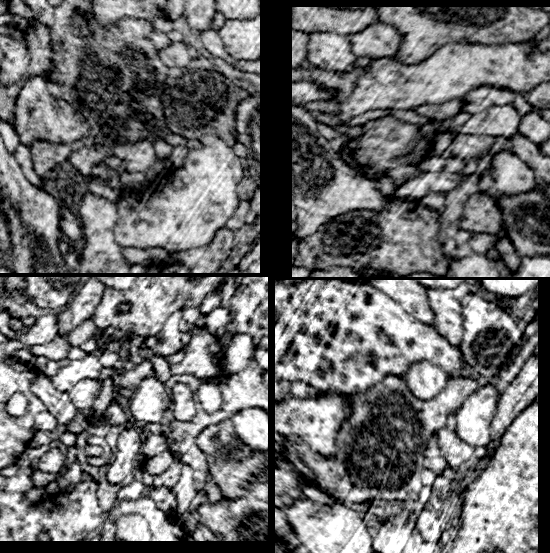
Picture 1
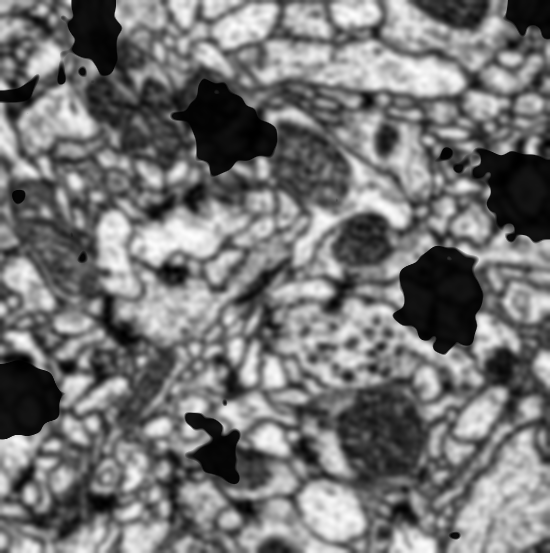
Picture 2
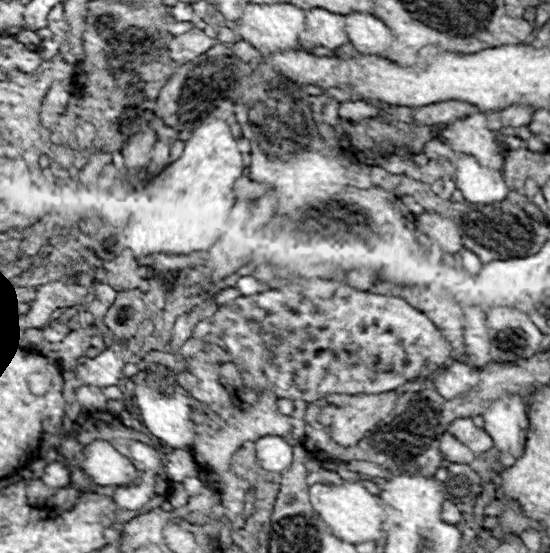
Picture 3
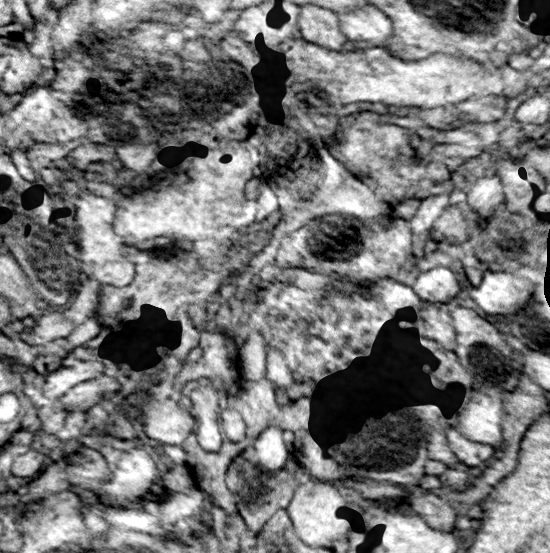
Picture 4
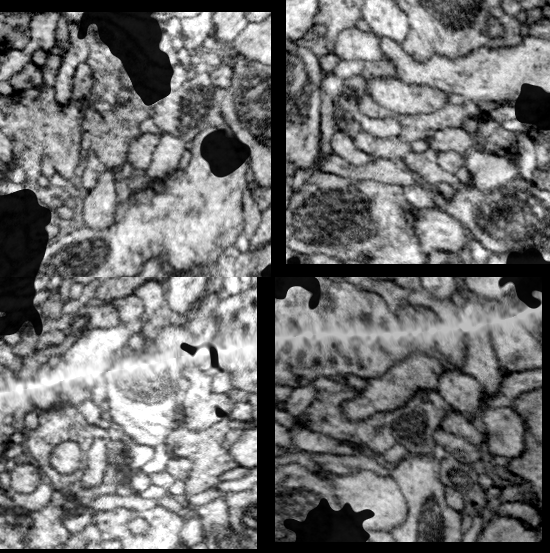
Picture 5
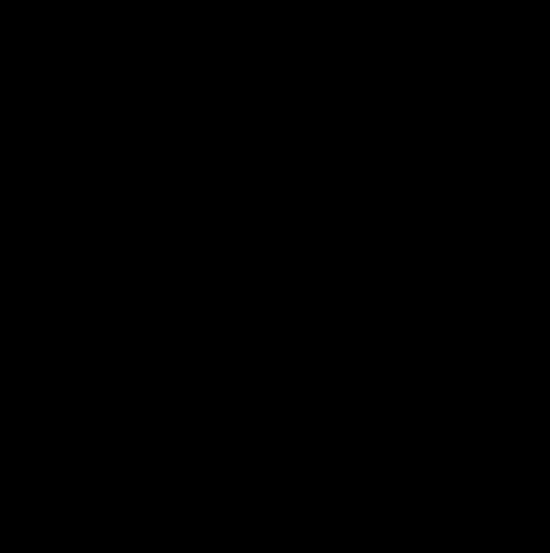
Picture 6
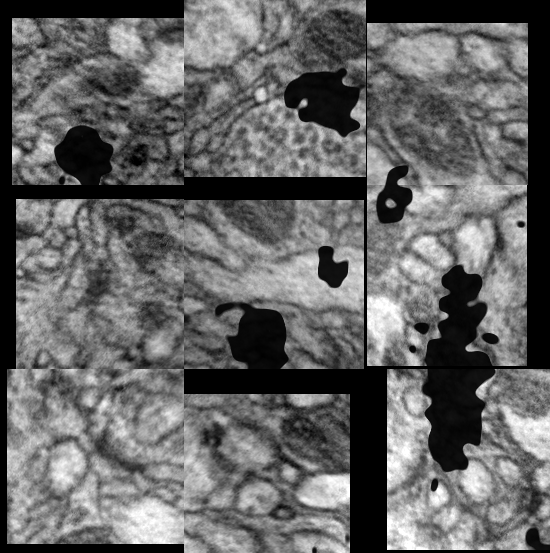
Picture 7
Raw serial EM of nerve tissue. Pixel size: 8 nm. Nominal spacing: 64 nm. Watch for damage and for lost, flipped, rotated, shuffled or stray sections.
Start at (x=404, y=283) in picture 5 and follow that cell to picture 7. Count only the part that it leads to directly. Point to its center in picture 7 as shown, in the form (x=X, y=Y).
(x=221, y=498)

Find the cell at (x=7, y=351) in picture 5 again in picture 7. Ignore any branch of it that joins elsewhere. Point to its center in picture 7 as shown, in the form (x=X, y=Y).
(x=44, y=174)

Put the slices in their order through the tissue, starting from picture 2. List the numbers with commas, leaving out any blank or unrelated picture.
2, 4, 1, 3, 7, 5

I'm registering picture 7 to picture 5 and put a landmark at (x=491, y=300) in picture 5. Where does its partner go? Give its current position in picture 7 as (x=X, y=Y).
(x=325, y=510)

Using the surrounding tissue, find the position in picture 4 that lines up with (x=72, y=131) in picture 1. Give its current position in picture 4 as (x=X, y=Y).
(x=71, y=133)

